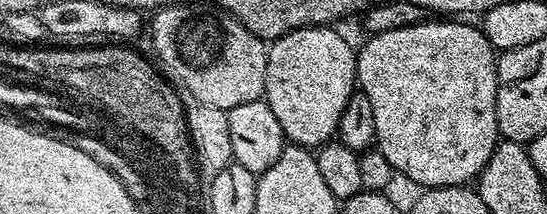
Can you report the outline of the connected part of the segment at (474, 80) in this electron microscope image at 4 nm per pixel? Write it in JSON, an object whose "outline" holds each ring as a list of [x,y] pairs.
{"outline":[[[427,20],[415,26],[392,28],[388,32],[367,37],[366,43],[356,54],[356,86],[361,97],[368,100],[372,108],[374,121],[374,141],[376,148],[388,160],[388,164],[399,175],[403,174],[410,182],[415,182],[418,188],[433,188],[435,186],[465,186],[471,180],[477,179],[487,159],[500,141],[498,121],[494,118],[494,97],[498,91],[498,72],[496,69],[496,51],[486,39],[485,34],[477,25],[465,26],[462,20]]]}

